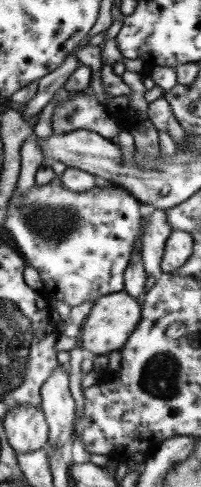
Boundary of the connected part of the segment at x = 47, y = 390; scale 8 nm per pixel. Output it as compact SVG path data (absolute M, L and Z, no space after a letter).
M59 364L59 367L50 375L50 378L41 386L40 405L49 427L48 443L53 448L63 447L75 432L76 404L68 388L69 369L66 371L63 366Z

